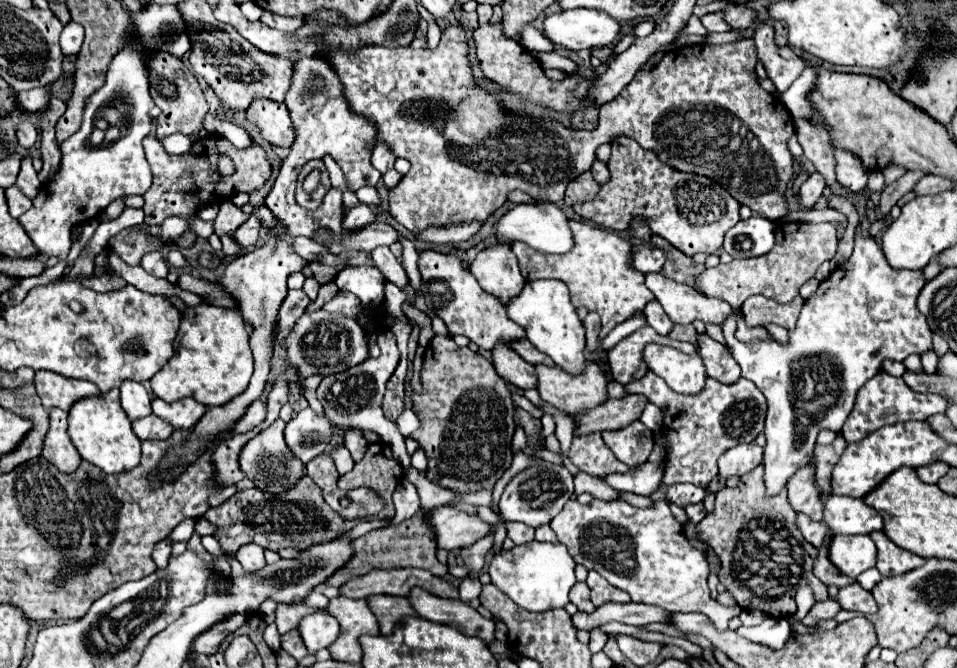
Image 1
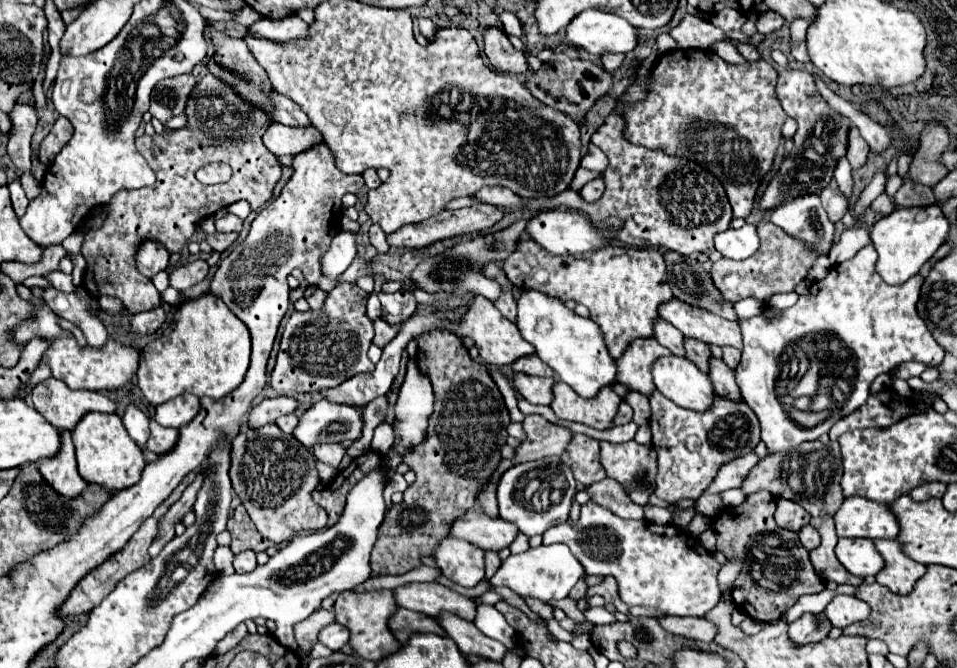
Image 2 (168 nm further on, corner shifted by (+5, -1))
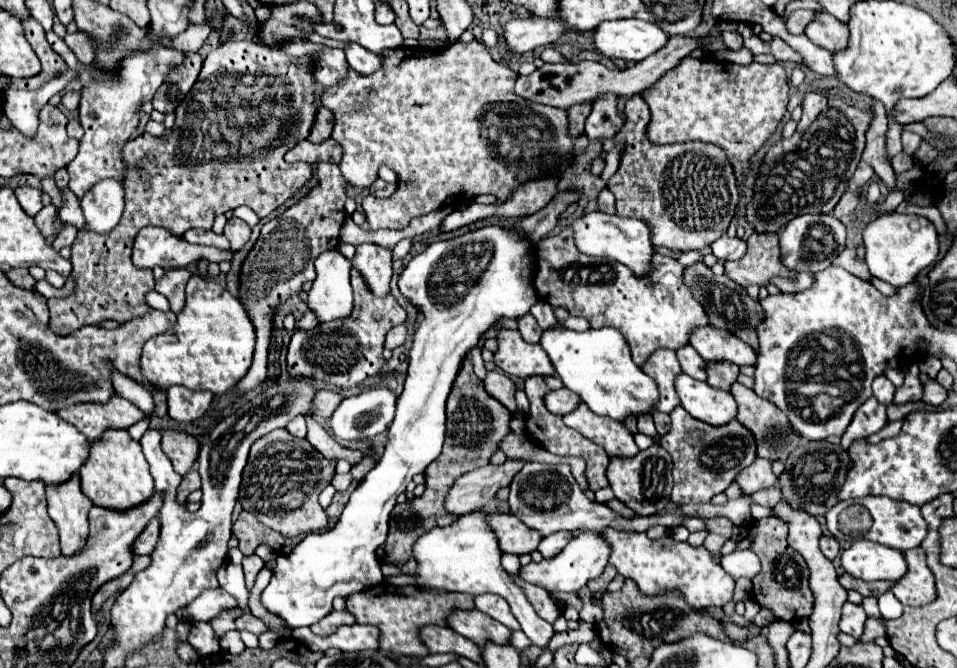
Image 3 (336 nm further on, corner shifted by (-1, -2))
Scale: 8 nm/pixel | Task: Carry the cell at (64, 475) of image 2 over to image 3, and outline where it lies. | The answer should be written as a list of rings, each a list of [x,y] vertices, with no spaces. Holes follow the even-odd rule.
[[[73,474],[69,482],[63,482],[63,486],[47,486],[45,492],[49,502],[49,516],[59,528],[61,550],[67,556],[75,554],[87,540],[87,514],[93,508],[89,498],[85,498],[81,492],[79,474]]]

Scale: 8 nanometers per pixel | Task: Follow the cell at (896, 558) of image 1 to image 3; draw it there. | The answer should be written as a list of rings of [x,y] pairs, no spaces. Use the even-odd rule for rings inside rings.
[[[921,546],[905,550],[907,572],[899,578],[891,592],[905,606],[925,606],[935,598],[935,578],[925,564],[925,550]]]

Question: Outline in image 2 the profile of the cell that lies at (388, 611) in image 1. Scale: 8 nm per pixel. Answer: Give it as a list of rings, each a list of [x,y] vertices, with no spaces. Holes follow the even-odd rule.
[[[399,609],[391,621],[389,621],[391,631],[395,631],[395,637],[403,643],[409,643],[409,637],[413,633],[435,633],[435,635],[447,635],[445,629],[437,623],[431,621],[431,617],[423,617],[423,613],[415,613],[409,609]]]

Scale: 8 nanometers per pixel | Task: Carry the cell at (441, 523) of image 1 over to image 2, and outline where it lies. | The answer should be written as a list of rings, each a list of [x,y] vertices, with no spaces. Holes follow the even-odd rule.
[[[467,511],[451,525],[449,535],[471,541],[483,551],[501,551],[515,541],[519,529],[501,517],[489,517],[483,511]]]

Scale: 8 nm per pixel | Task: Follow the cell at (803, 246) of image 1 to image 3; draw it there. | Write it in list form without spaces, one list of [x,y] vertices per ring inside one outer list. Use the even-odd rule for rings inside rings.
[[[757,234],[749,238],[749,252],[737,262],[725,262],[725,276],[747,288],[751,284],[769,286],[769,280],[775,276],[795,278],[797,270],[787,270],[781,262],[779,234]]]

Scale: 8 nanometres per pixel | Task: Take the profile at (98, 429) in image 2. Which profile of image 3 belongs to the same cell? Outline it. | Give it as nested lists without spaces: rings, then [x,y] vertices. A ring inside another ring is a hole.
[[[105,430],[97,442],[91,442],[89,458],[79,470],[81,490],[93,504],[127,510],[145,502],[153,494],[153,478],[149,474],[149,464],[141,452],[141,444],[129,436],[127,430]]]

